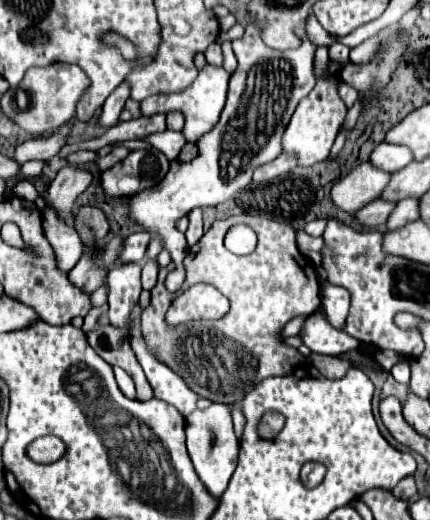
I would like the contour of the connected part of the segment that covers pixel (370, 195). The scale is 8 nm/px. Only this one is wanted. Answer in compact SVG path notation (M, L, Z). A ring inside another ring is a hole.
M369 162L359 164L347 176L333 184L331 200L339 210L353 214L373 202L383 192L389 176L389 172L373 168Z

